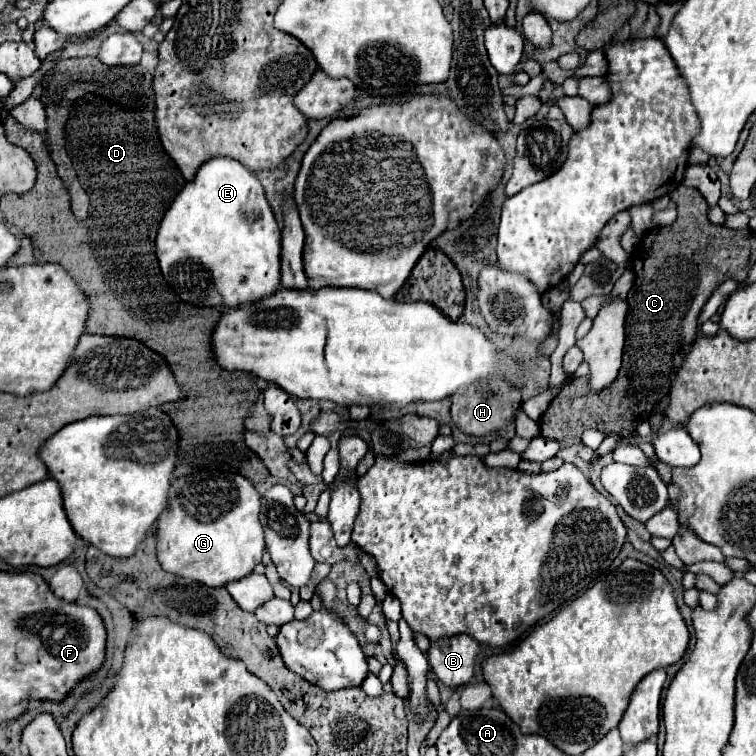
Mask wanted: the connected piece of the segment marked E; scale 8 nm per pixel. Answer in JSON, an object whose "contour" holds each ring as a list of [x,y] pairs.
{"contour":[[[219,156],[207,160],[197,170],[197,176],[183,186],[167,208],[155,238],[155,254],[161,274],[171,288],[189,304],[195,306],[227,306],[255,302],[273,294],[279,288],[279,258],[281,258],[281,232],[265,198],[263,186],[255,174],[233,158]]]}

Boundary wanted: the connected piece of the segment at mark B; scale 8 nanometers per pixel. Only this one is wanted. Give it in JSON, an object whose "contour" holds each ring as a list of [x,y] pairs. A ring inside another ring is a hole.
{"contour":[[[457,634],[439,642],[431,642],[427,650],[427,660],[431,672],[447,686],[469,684],[475,674],[475,658],[479,654],[479,644],[465,634]]]}

